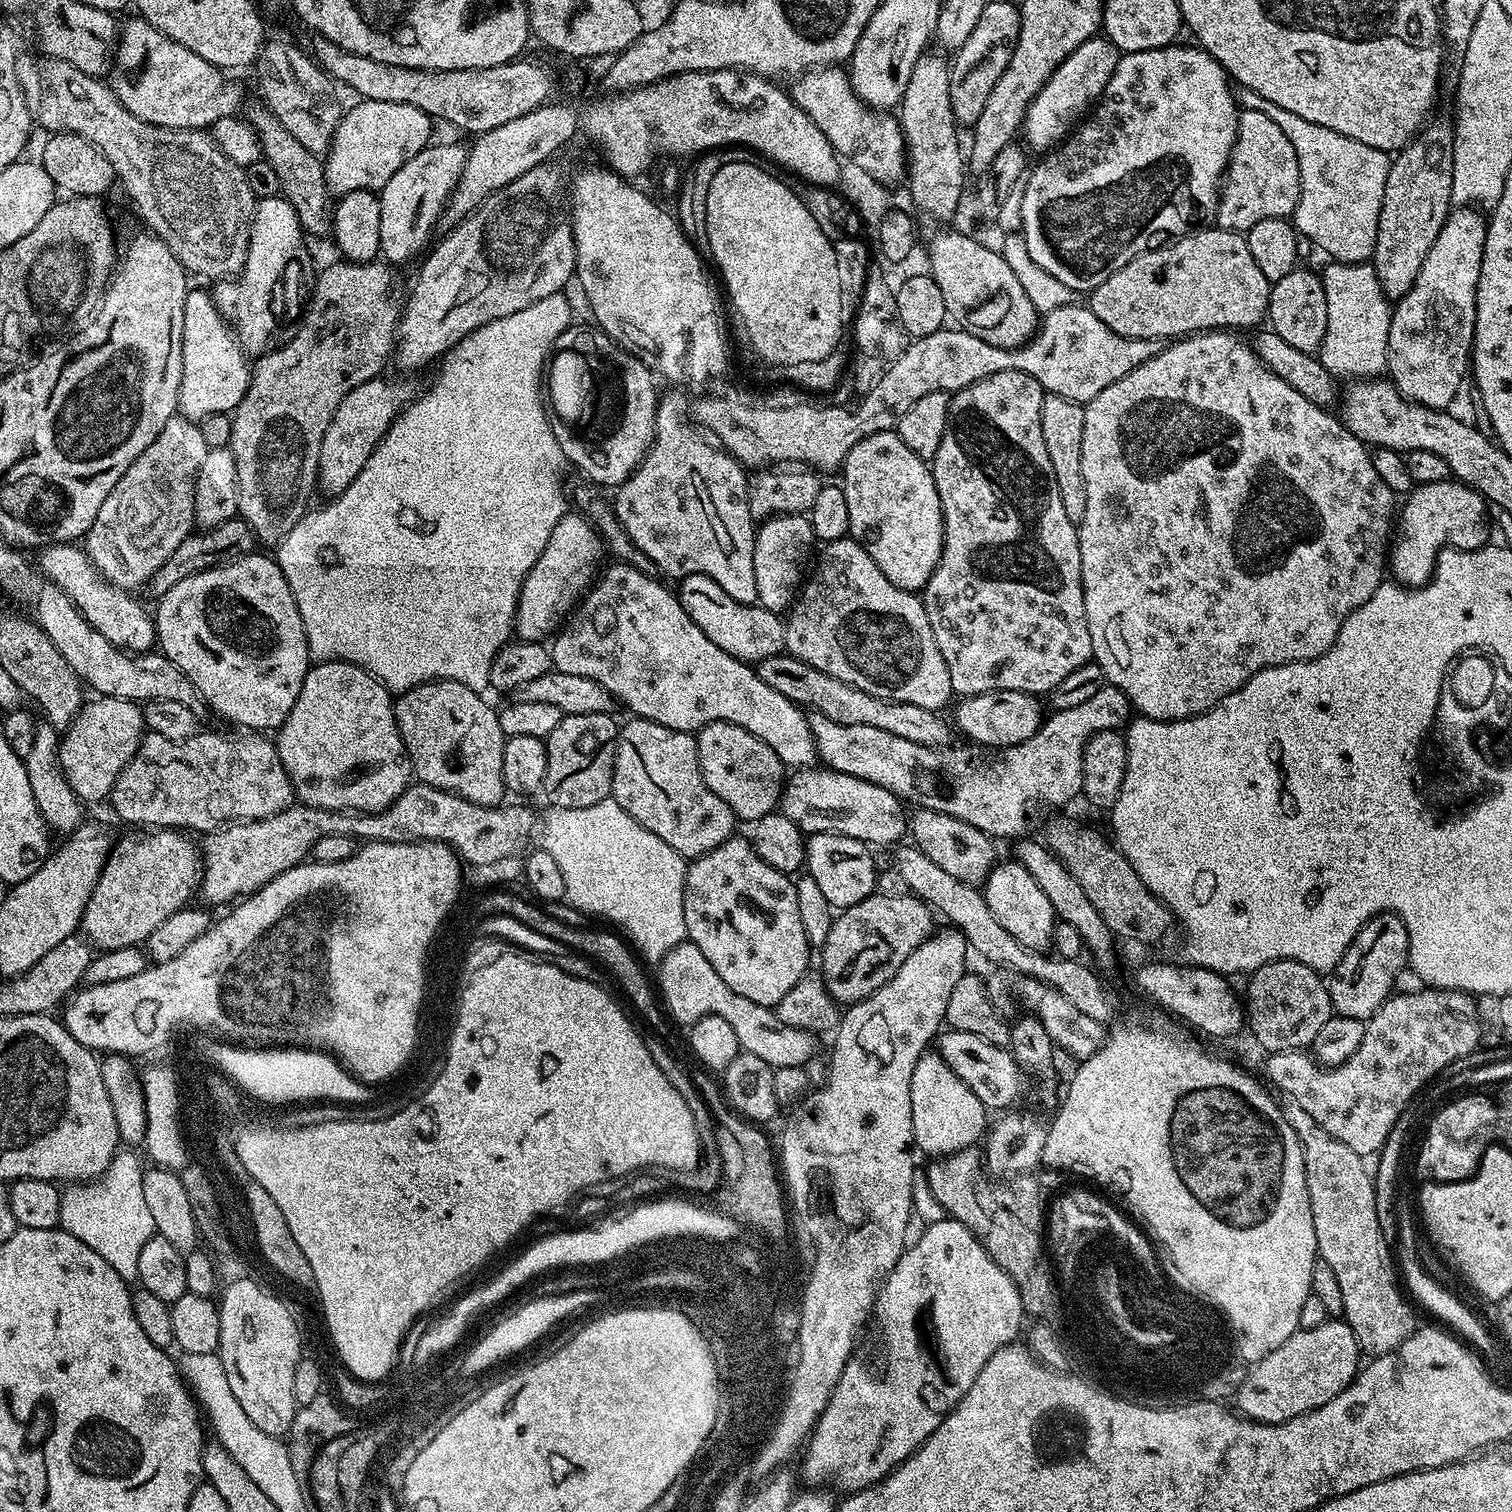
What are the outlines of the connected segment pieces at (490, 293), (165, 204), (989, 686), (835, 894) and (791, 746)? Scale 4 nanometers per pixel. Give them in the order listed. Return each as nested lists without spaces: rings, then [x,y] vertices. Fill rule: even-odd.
[[[551,163],[534,166],[534,170],[526,170],[522,178],[514,178],[502,190],[490,194],[481,202],[479,208],[475,208],[467,218],[447,233],[448,237],[429,254],[416,276],[416,285],[412,293],[406,296],[406,303],[403,305],[400,314],[400,323],[396,326],[396,343],[394,345],[394,364],[401,368],[401,373],[412,374],[415,368],[424,368],[431,360],[439,361],[453,346],[462,342],[474,330],[494,322],[498,318],[506,318],[510,314],[518,314],[518,310],[526,310],[526,306],[534,306],[534,302],[542,302],[542,298],[550,298],[550,294],[564,292],[567,289],[568,279],[573,279],[576,270],[576,247],[574,246],[574,234],[572,233],[572,217],[566,207],[566,180],[560,177],[560,172],[552,168]]]
[[[35,54],[28,61],[19,65],[20,86],[24,89],[24,96],[28,99],[28,106],[32,110],[35,123],[45,128],[45,133],[69,132],[70,134],[78,134],[82,138],[86,138],[86,142],[90,142],[94,146],[98,146],[98,150],[102,150],[102,154],[106,154],[106,158],[114,166],[116,178],[119,187],[124,187],[128,191],[128,196],[132,199],[134,207],[138,208],[140,216],[149,224],[151,231],[159,236],[160,241],[173,252],[178,258],[178,262],[189,273],[197,272],[200,276],[216,276],[215,278],[235,278],[240,275],[246,262],[246,254],[248,253],[248,231],[252,225],[252,215],[256,209],[257,197],[255,194],[248,196],[250,186],[244,188],[244,182],[248,179],[245,169],[236,172],[238,165],[232,168],[234,162],[230,162],[230,158],[226,158],[226,154],[222,154],[222,150],[218,150],[218,146],[212,141],[211,135],[204,130],[193,130],[190,128],[163,128],[162,126],[154,126],[150,122],[142,122],[142,118],[134,118],[134,114],[130,114],[130,110],[126,110],[126,106],[122,106],[122,102],[118,102],[118,98],[112,93],[111,87],[103,79],[91,76],[90,74],[82,74],[82,70],[78,70],[78,66],[70,66],[70,62],[65,60],[53,60],[51,56]]]
[[[1013,368],[961,388],[951,397],[948,405],[948,429],[944,431],[942,446],[938,446],[938,454],[930,461],[934,486],[938,490],[944,515],[944,545],[938,566],[922,590],[922,599],[926,618],[930,618],[930,630],[934,630],[934,642],[938,642],[946,670],[950,670],[950,686],[960,698],[1002,690],[1047,694],[1054,686],[1058,686],[1058,682],[1062,682],[1062,678],[1066,678],[1066,674],[1074,674],[1074,670],[1093,659],[1082,590],[1078,528],[1062,507],[1062,494],[1058,494],[1054,466],[1050,466],[1050,454],[1046,454],[1046,441],[1042,439],[1040,415],[1045,395],[1044,387],[1030,378],[1030,374],[1022,374],[1022,370]]]
[[[834,832],[814,833],[806,840],[806,872],[812,875],[820,896],[836,910],[843,910],[862,902],[877,891],[878,869],[873,849],[854,837]]]
[[[623,562],[613,565],[613,568],[603,569],[594,587],[579,601],[570,619],[551,641],[552,667],[555,671],[594,678],[598,686],[612,695],[613,701],[620,703],[621,700],[632,711],[631,715],[641,720],[658,722],[670,730],[691,733],[713,724],[715,720],[730,722],[766,742],[766,746],[770,746],[770,750],[774,750],[774,754],[778,754],[786,766],[797,770],[817,763],[816,743],[805,709],[778,694],[778,690],[770,690],[751,663],[734,658],[726,654],[726,650],[714,646],[714,642],[710,642],[710,638],[706,638],[706,634],[694,626],[690,614],[686,614],[680,605],[679,595],[673,589],[671,592],[666,585],[659,584],[655,575],[639,572]]]

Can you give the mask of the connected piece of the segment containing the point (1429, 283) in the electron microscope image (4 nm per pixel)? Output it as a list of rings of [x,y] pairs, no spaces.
[[[1471,206],[1449,211],[1418,278],[1414,278],[1414,286],[1392,308],[1387,379],[1407,400],[1427,408],[1447,409],[1470,372],[1478,274],[1488,233],[1485,217],[1480,216]]]

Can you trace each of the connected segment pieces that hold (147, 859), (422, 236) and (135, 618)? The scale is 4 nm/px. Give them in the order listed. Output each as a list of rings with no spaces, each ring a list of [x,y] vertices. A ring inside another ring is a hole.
[[[161,828],[140,830],[137,836],[124,836],[111,845],[108,863],[100,871],[98,882],[86,902],[82,932],[97,949],[113,952],[119,948],[135,948],[143,945],[148,936],[166,922],[178,909],[185,907],[193,895],[197,895],[202,883],[202,852],[191,840],[191,835],[180,830]]]
[[[430,144],[404,163],[379,191],[382,217],[380,256],[393,266],[406,263],[423,248],[432,227],[441,219],[464,169],[468,157],[465,145],[435,144]]]
[[[75,543],[49,544],[47,548],[39,549],[40,564],[38,568],[47,579],[57,584],[72,600],[72,605],[80,611],[80,615],[88,624],[106,638],[115,648],[126,652],[151,652],[156,639],[156,621],[153,613],[148,612],[135,600],[135,595],[125,589],[116,587],[111,582],[105,582],[92,567],[87,553]]]

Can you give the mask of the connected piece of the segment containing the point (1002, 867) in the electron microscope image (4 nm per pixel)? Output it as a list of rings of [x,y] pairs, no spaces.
[[[1018,862],[1012,864],[997,863],[988,879],[982,885],[984,901],[990,906],[990,914],[1004,927],[1023,948],[1030,952],[1044,952],[1051,949],[1056,935],[1056,911],[1050,906],[1050,898],[1038,890],[1038,882],[1030,878],[1030,870],[1026,870]]]

